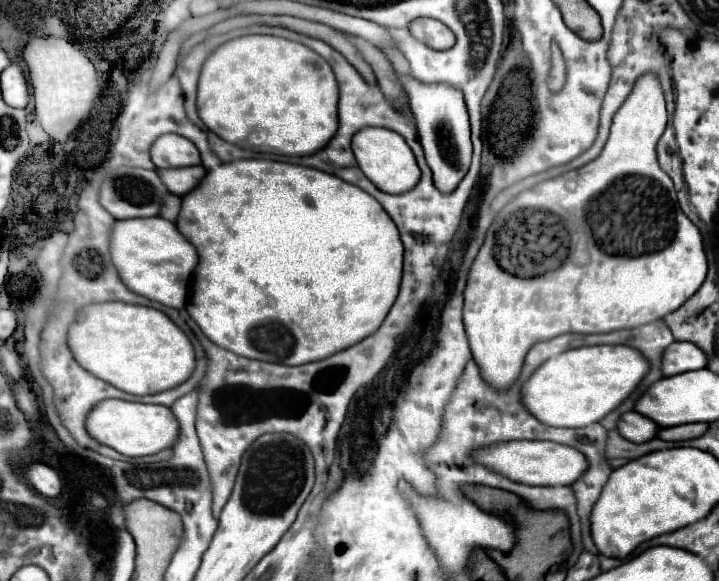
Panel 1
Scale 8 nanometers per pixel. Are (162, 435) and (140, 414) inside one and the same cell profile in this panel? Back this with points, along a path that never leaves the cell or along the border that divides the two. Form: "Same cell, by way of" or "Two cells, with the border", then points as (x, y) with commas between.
Same cell, by way of (146, 432)

